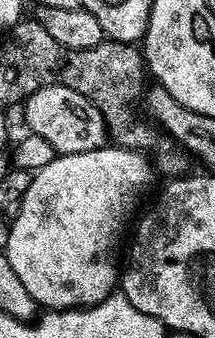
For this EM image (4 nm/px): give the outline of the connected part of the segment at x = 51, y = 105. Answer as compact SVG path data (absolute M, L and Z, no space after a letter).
M63 86L39 88L23 103L28 133L43 136L58 154L100 150L107 142L107 127L101 110L87 96Z

